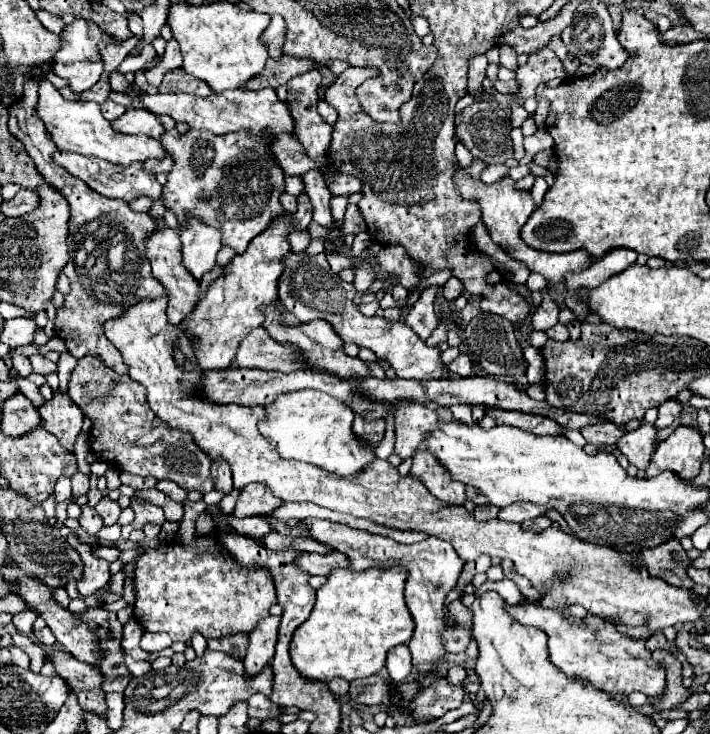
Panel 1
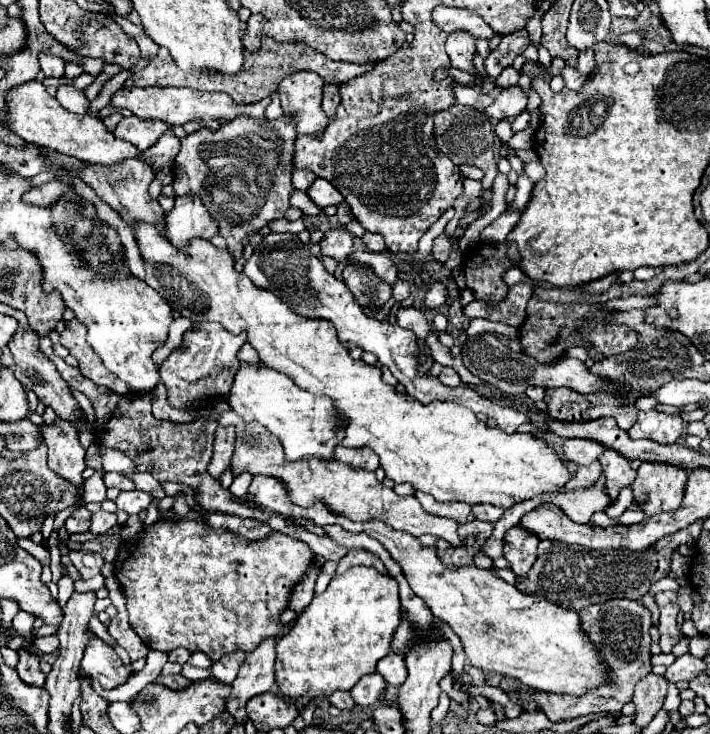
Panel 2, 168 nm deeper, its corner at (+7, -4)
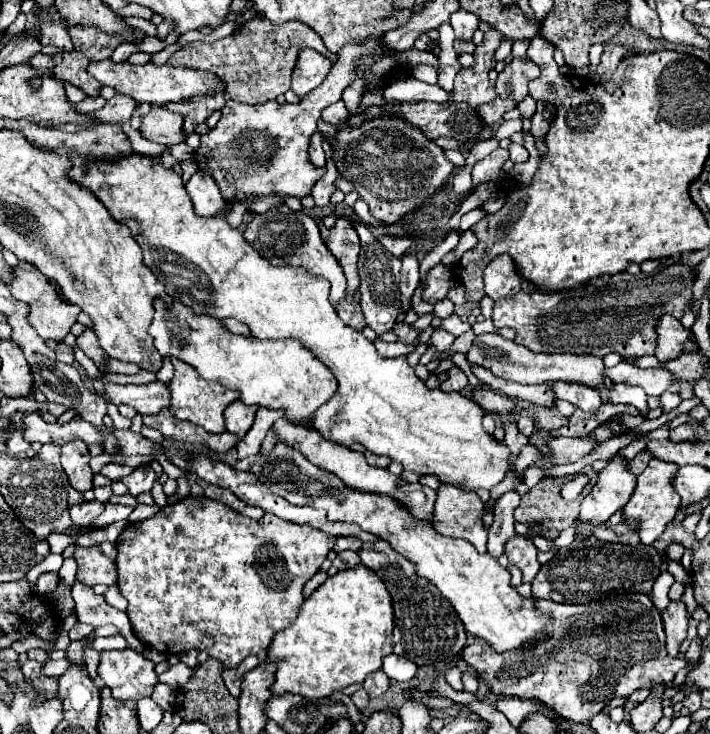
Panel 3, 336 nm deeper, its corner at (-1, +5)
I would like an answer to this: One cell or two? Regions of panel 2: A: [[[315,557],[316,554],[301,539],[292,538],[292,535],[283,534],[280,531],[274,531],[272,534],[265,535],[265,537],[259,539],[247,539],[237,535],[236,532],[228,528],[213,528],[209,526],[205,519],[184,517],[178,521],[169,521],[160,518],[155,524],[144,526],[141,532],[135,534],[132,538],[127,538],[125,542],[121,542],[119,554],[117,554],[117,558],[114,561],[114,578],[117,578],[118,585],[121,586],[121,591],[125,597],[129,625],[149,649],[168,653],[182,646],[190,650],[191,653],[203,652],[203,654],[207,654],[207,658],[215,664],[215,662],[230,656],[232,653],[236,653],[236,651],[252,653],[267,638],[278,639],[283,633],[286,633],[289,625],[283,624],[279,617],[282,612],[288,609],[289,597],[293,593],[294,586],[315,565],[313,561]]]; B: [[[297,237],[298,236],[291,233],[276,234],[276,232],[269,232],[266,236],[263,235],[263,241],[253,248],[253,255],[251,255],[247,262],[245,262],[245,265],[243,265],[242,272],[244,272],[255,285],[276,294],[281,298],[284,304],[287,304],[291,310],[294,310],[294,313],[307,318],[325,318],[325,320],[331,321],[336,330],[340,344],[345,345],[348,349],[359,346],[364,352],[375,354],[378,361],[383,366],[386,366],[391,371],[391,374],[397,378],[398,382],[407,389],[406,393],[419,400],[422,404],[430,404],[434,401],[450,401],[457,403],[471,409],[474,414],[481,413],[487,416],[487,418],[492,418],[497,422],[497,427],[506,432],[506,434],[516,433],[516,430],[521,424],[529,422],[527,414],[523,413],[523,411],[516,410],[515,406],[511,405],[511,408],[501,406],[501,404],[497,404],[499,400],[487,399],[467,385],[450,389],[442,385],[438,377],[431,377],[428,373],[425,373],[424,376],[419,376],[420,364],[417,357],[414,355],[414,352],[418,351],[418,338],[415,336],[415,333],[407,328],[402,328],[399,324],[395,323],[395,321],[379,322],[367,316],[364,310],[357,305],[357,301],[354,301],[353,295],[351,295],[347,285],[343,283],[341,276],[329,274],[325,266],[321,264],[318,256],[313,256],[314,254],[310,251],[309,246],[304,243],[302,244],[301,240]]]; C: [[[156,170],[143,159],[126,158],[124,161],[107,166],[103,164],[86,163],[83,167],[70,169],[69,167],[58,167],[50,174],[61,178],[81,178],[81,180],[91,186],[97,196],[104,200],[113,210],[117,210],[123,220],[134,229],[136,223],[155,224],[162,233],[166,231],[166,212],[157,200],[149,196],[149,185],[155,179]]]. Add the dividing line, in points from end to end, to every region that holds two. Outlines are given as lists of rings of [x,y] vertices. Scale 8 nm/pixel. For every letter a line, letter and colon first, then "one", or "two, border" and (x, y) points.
A: one
B: one
C: one

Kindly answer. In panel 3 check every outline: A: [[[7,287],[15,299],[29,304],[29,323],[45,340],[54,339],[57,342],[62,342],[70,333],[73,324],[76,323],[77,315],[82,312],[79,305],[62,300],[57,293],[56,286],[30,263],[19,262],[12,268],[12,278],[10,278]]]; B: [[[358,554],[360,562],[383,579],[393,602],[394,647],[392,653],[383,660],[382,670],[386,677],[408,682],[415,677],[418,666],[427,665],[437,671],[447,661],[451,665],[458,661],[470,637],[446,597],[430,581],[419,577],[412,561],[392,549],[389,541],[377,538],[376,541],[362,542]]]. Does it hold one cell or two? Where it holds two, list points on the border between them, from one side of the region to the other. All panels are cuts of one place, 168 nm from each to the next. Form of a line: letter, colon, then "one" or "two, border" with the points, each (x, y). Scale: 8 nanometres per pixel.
A: one
B: two, border (392, 652), (407, 656), (418, 665)

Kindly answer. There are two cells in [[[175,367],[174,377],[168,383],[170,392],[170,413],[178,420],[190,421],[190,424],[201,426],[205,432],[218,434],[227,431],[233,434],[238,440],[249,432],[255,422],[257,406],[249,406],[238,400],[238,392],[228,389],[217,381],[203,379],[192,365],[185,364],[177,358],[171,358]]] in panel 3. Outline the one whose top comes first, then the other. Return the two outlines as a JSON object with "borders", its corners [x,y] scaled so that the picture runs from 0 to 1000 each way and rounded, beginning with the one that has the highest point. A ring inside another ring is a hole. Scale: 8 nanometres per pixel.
{"borders":[[[[241,488],[246,500],[245,514],[237,522],[239,534],[239,563],[251,572],[268,574],[268,578],[283,580],[289,589],[307,591],[318,587],[315,560],[328,545],[335,545],[335,534],[321,530],[306,519],[286,516],[270,497],[261,496],[249,488]]],[[[328,545],[315,560],[318,587],[339,599],[359,575],[362,559],[362,553],[351,553],[339,545]]]]}

